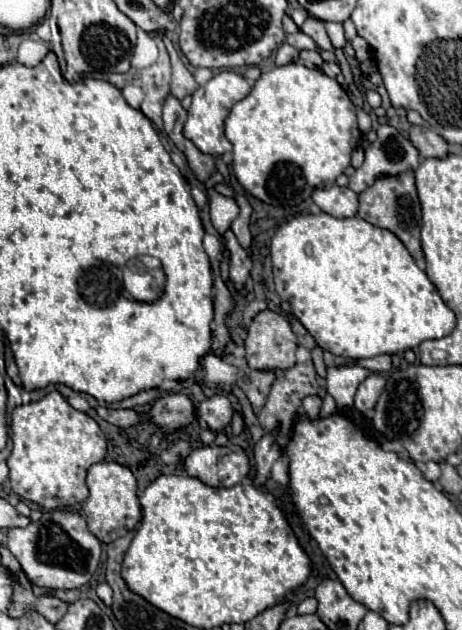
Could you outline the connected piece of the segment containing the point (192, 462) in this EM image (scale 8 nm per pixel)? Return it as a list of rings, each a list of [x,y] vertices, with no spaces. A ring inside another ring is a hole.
[[[202,446],[190,452],[184,462],[188,476],[212,488],[232,488],[250,472],[250,460],[240,446]]]

